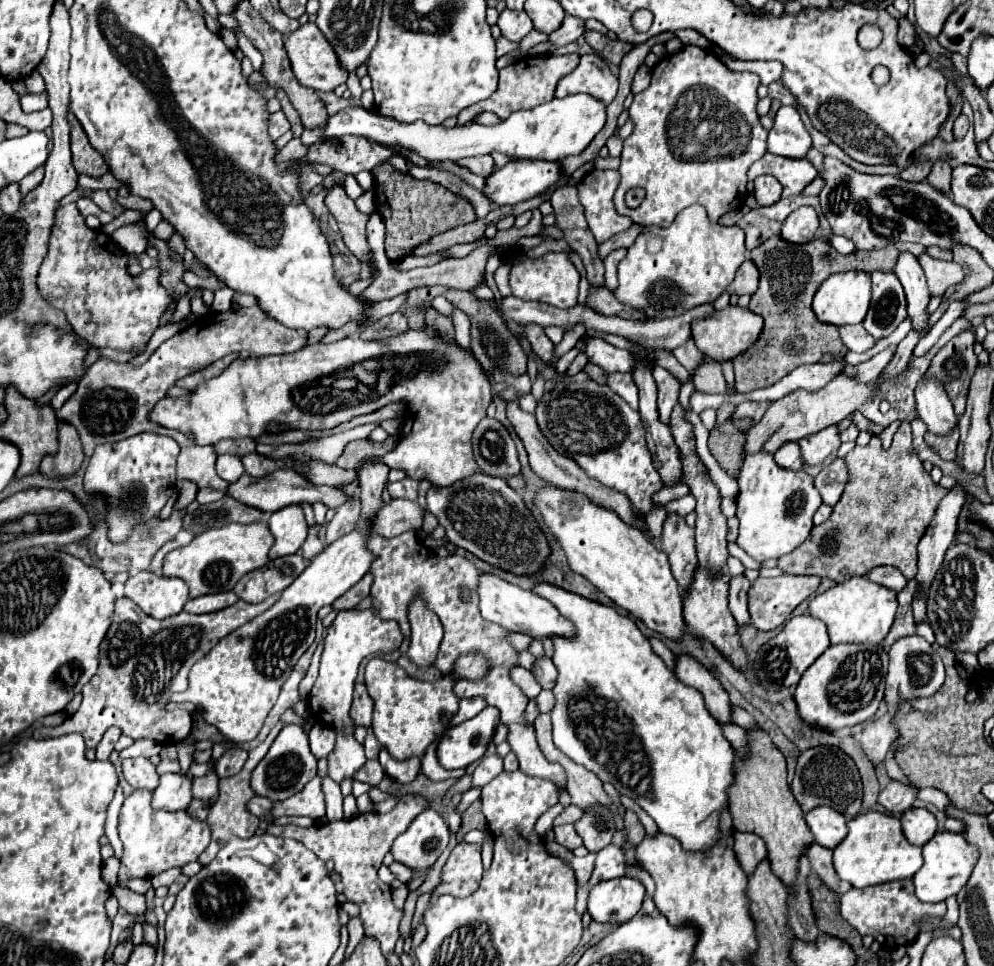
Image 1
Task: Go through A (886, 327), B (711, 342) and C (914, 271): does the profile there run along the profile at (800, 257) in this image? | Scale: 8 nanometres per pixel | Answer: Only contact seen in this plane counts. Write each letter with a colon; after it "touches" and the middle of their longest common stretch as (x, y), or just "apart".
A: touches (882, 270)
B: touches (758, 337)
C: touches (895, 262)

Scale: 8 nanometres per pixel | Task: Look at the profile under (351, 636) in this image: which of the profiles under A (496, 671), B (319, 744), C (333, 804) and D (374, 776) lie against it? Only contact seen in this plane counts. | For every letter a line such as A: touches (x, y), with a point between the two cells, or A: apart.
A: touches (388, 619)
B: touches (333, 731)
C: touches (332, 779)
D: touches (359, 768)

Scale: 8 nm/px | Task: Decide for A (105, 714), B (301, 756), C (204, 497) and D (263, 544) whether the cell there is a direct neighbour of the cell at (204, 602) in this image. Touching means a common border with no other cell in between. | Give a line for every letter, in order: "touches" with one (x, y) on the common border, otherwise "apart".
A: touches (211, 611)
B: apart
C: apart
D: touches (210, 593)

